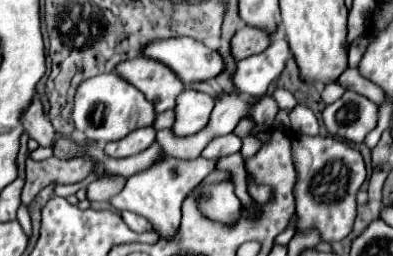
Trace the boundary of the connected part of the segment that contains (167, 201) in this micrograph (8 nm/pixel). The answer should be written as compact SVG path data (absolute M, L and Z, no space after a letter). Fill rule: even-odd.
M161 153L161 157L153 165L129 177L125 189L111 199L111 205L115 209L133 211L149 219L151 225L157 229L159 237L173 237L181 221L181 203L213 171L213 167L215 167L215 159L199 157L193 161L185 161L185 159L177 159Z

